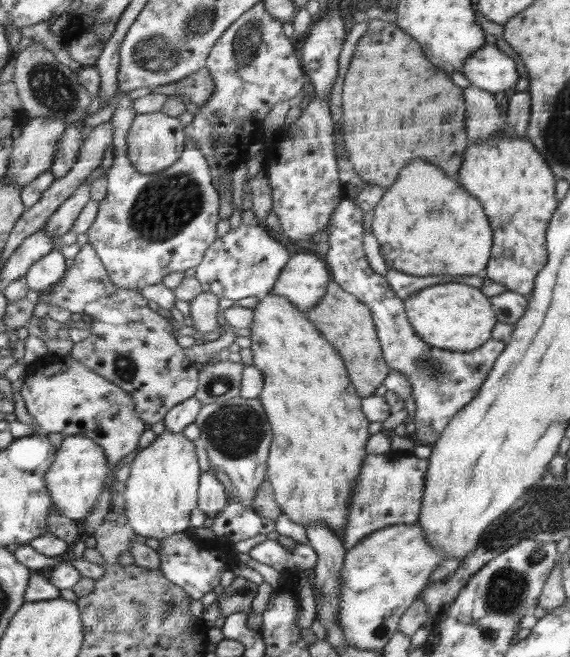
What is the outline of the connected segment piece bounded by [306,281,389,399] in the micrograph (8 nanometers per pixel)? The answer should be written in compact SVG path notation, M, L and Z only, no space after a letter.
M330 282L328 293L316 307L312 308L306 317L322 333L322 336L336 348L344 360L349 380L357 389L357 393L366 398L382 384L388 375L388 368L383 360L381 344L376 334L372 313L356 295L349 294L336 282Z

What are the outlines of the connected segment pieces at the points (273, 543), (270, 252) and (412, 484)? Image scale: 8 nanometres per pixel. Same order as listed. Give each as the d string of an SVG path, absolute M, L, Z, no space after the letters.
M272 539L256 544L249 555L278 572L287 571L291 574L308 568L314 569L318 560L318 555L310 544L297 543L295 550L288 550L278 540Z
M240 223L234 230L226 232L206 250L202 266L196 267L194 277L202 291L214 294L219 300L241 300L248 297L263 297L273 290L281 277L284 264L289 262L290 252L282 242L266 234L258 224Z
M388 451L370 454L362 461L358 479L350 495L349 514L342 538L344 550L350 550L362 538L392 524L415 524L421 508L426 481L426 458L418 458L410 451Z

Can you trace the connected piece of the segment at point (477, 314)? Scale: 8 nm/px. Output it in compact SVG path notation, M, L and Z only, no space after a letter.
M441 283L433 285L413 294L403 301L405 313L414 326L419 337L430 347L438 347L452 351L470 351L484 345L491 339L492 329L497 323L496 312L493 311L492 299L487 298L481 290L460 283Z

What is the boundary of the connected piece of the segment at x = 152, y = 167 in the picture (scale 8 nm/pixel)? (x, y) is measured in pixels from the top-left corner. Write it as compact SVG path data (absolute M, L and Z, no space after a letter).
M164 111L141 114L136 118L136 122L130 130L128 155L134 165L138 167L138 171L142 171L142 173L162 172L180 160L187 136L184 134L184 124L180 124L180 120L174 115L166 114Z

